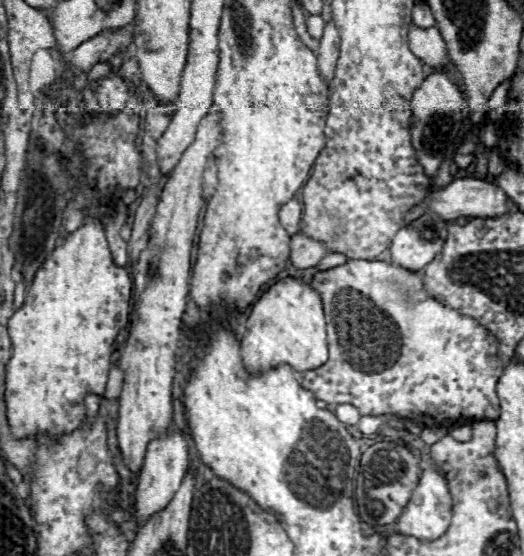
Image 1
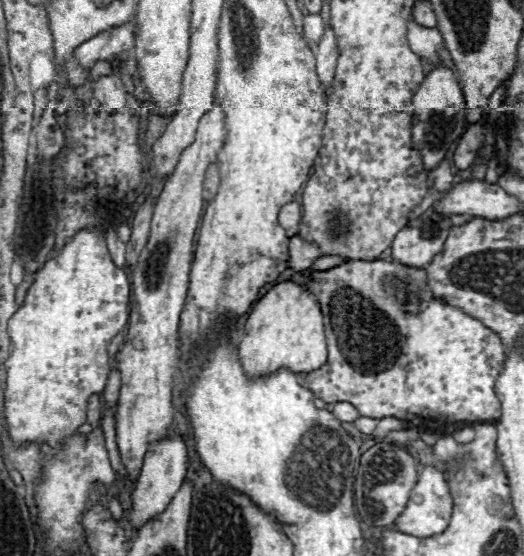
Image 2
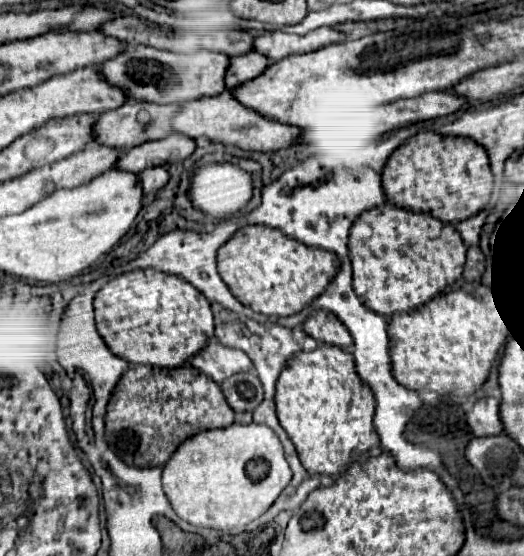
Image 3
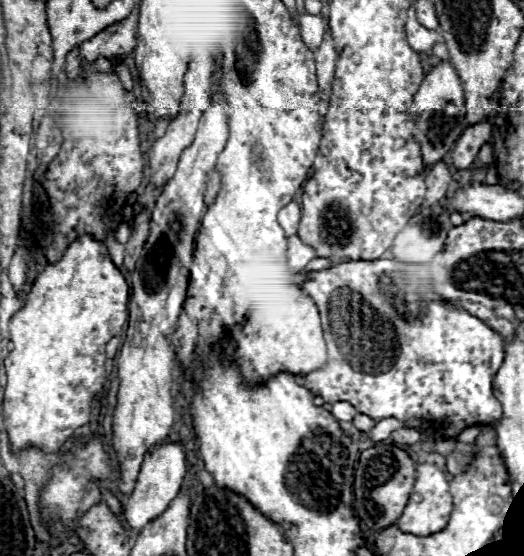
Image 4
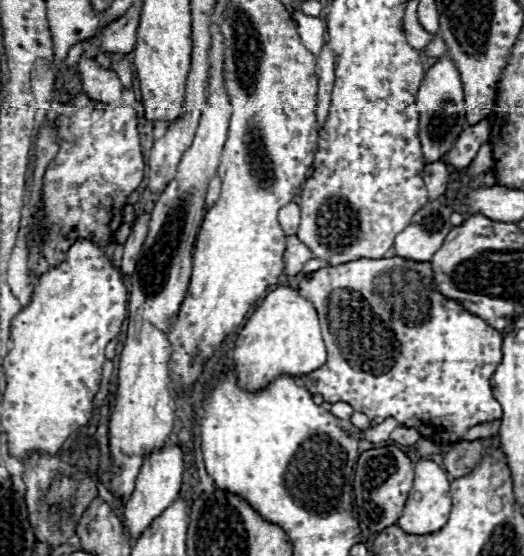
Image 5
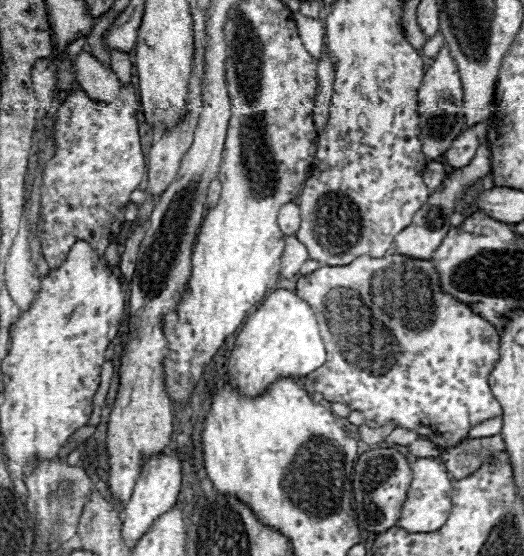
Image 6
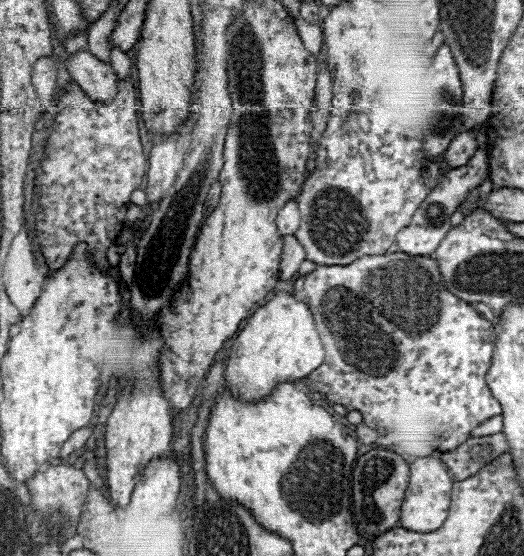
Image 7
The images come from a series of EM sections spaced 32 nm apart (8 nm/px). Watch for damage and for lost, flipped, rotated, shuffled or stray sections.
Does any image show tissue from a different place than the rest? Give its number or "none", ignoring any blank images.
3

